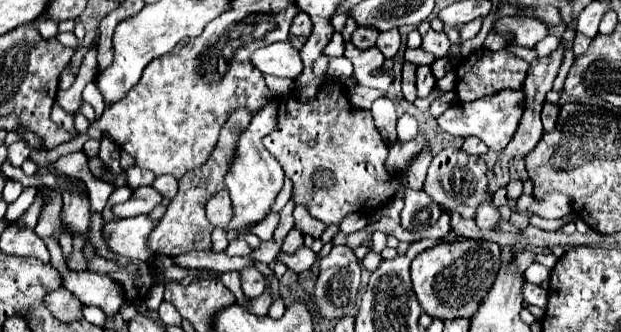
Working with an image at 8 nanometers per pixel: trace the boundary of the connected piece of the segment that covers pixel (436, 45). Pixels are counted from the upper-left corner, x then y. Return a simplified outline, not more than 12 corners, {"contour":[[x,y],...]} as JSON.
{"contour":[[429,31],[423,37],[425,51],[441,59],[451,43],[445,33]]}

